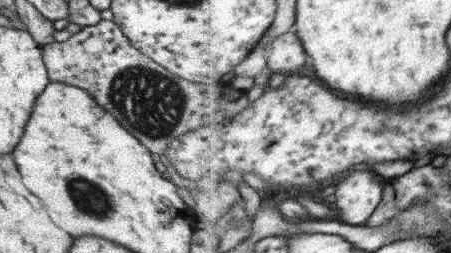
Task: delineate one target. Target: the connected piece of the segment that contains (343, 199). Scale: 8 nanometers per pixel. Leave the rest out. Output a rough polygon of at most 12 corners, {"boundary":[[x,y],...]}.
{"boundary":[[374,172],[346,174],[330,188],[340,217],[365,225],[382,203]]}

